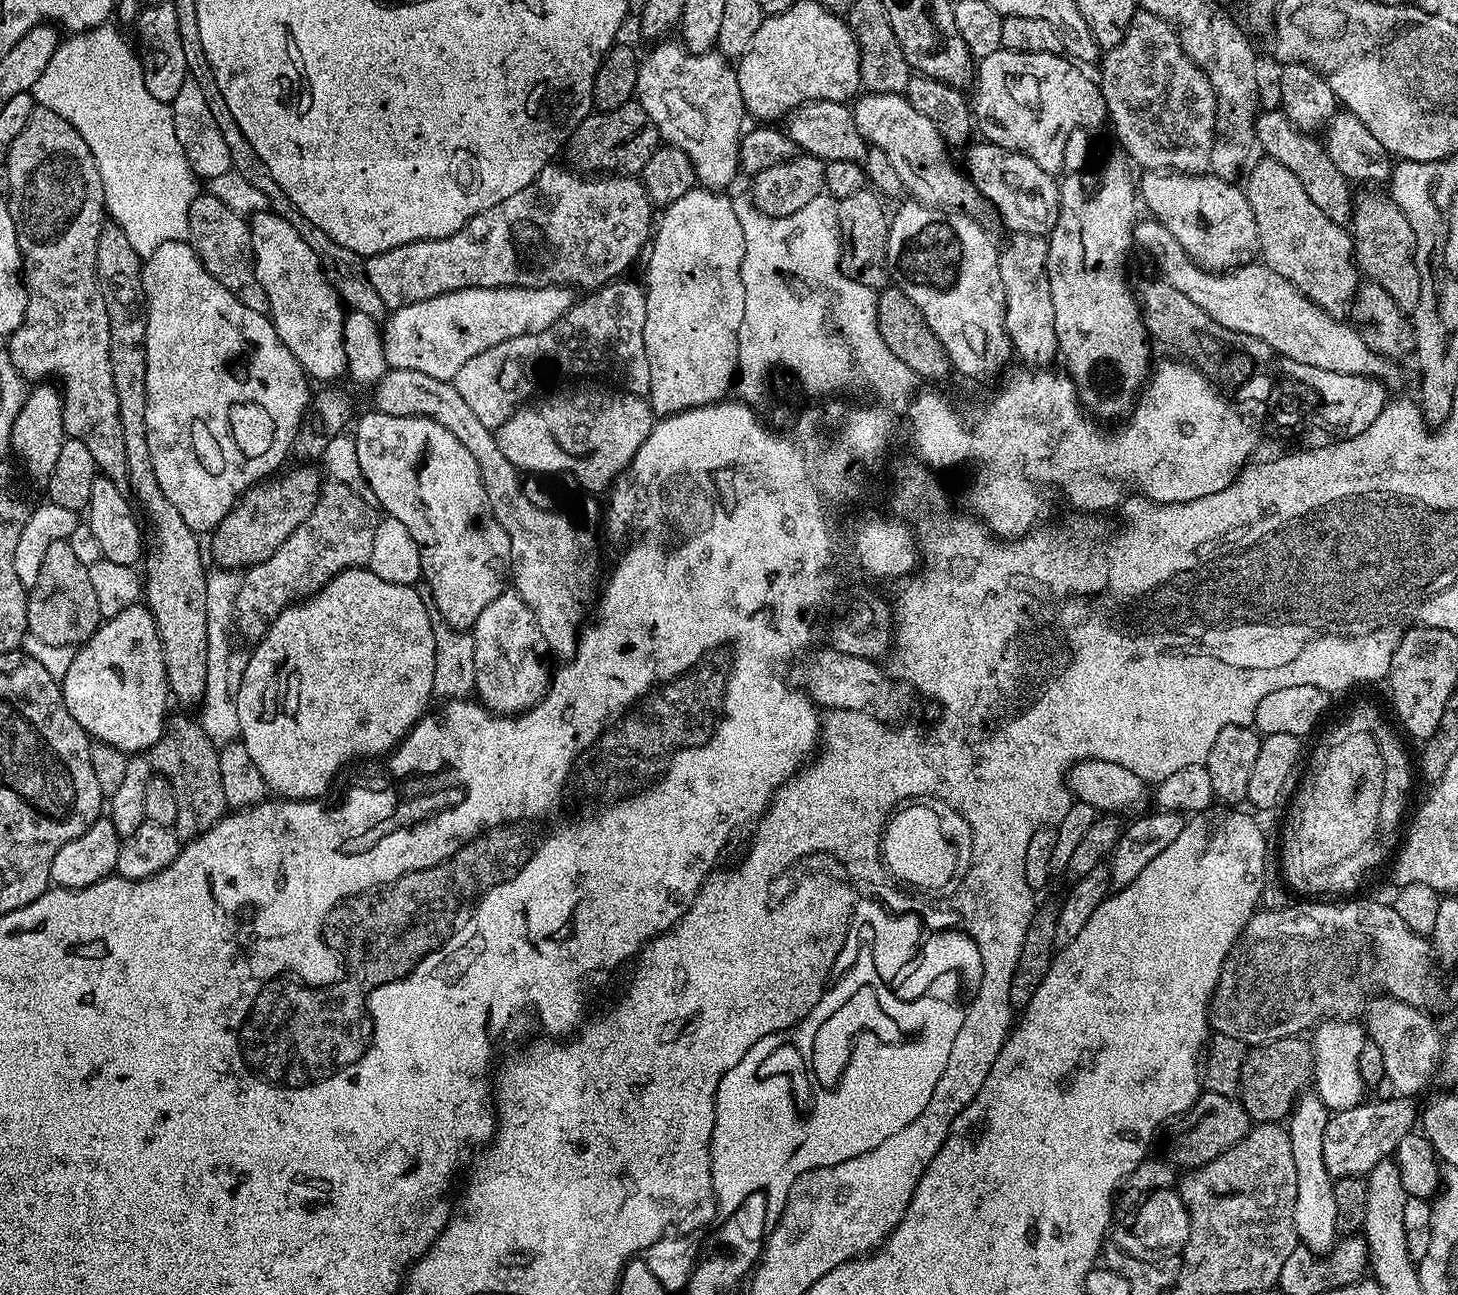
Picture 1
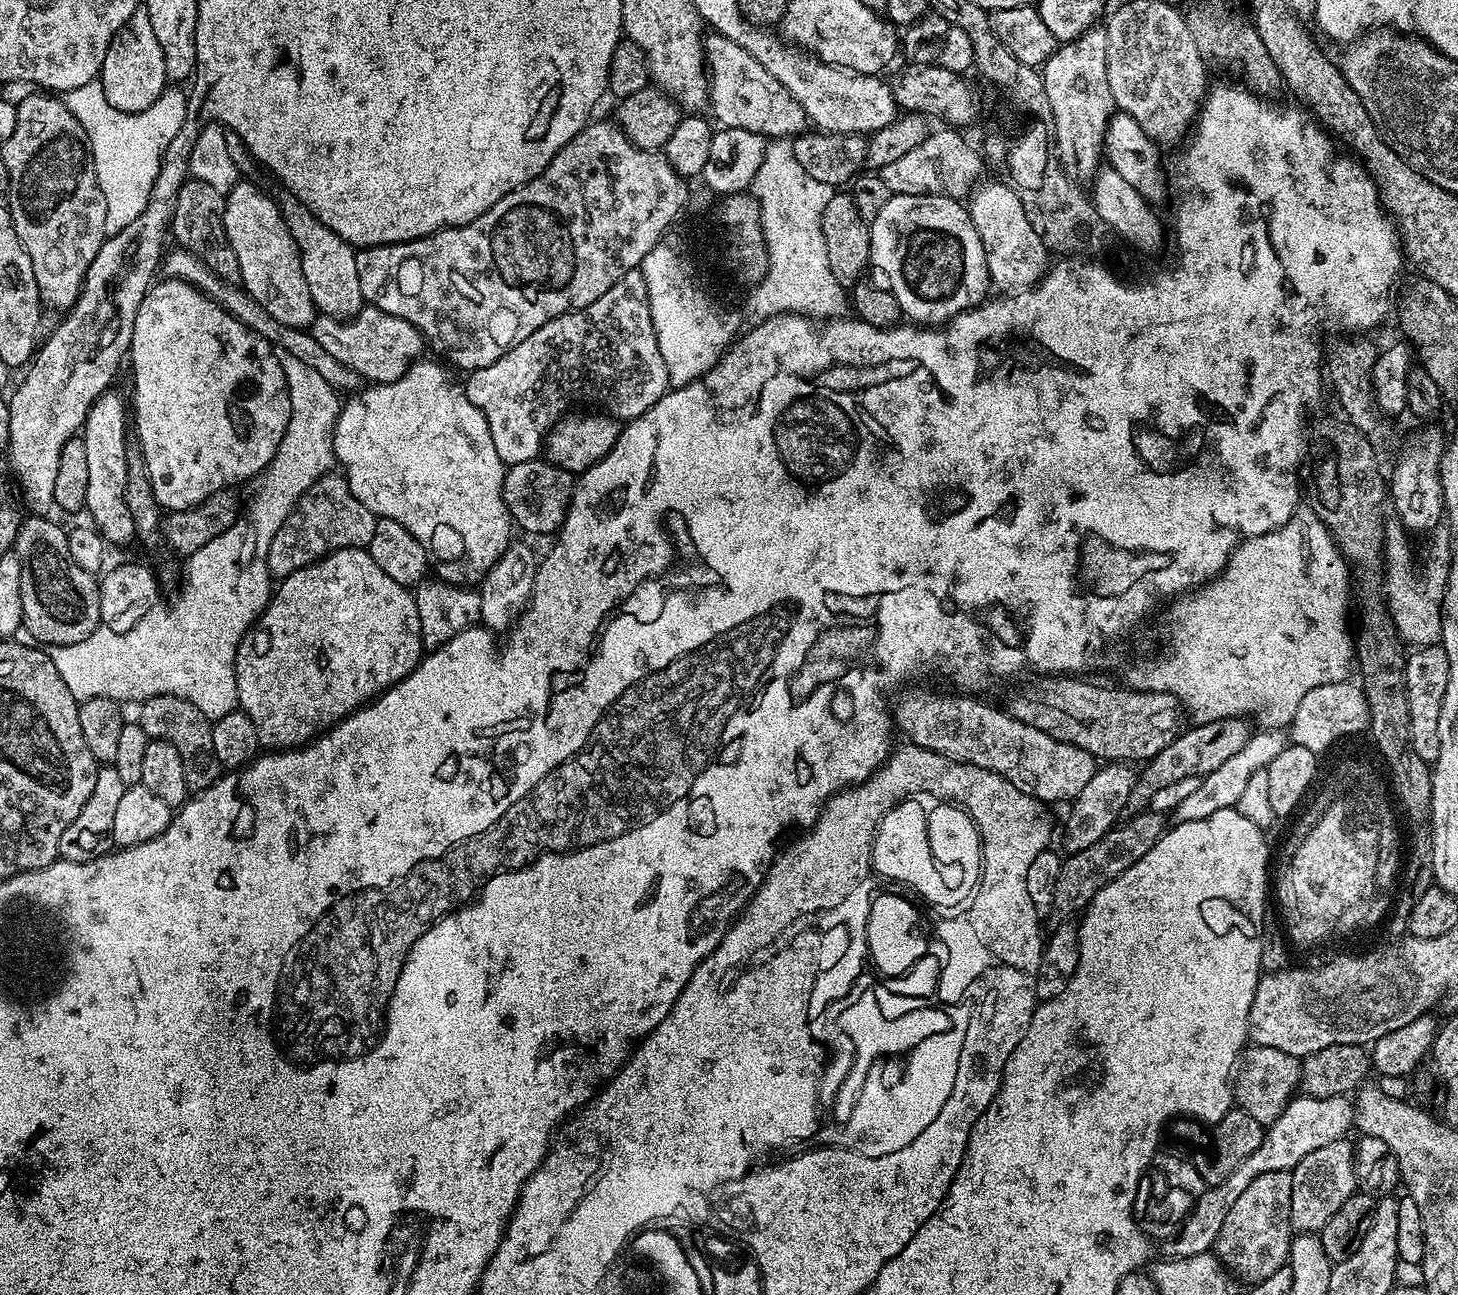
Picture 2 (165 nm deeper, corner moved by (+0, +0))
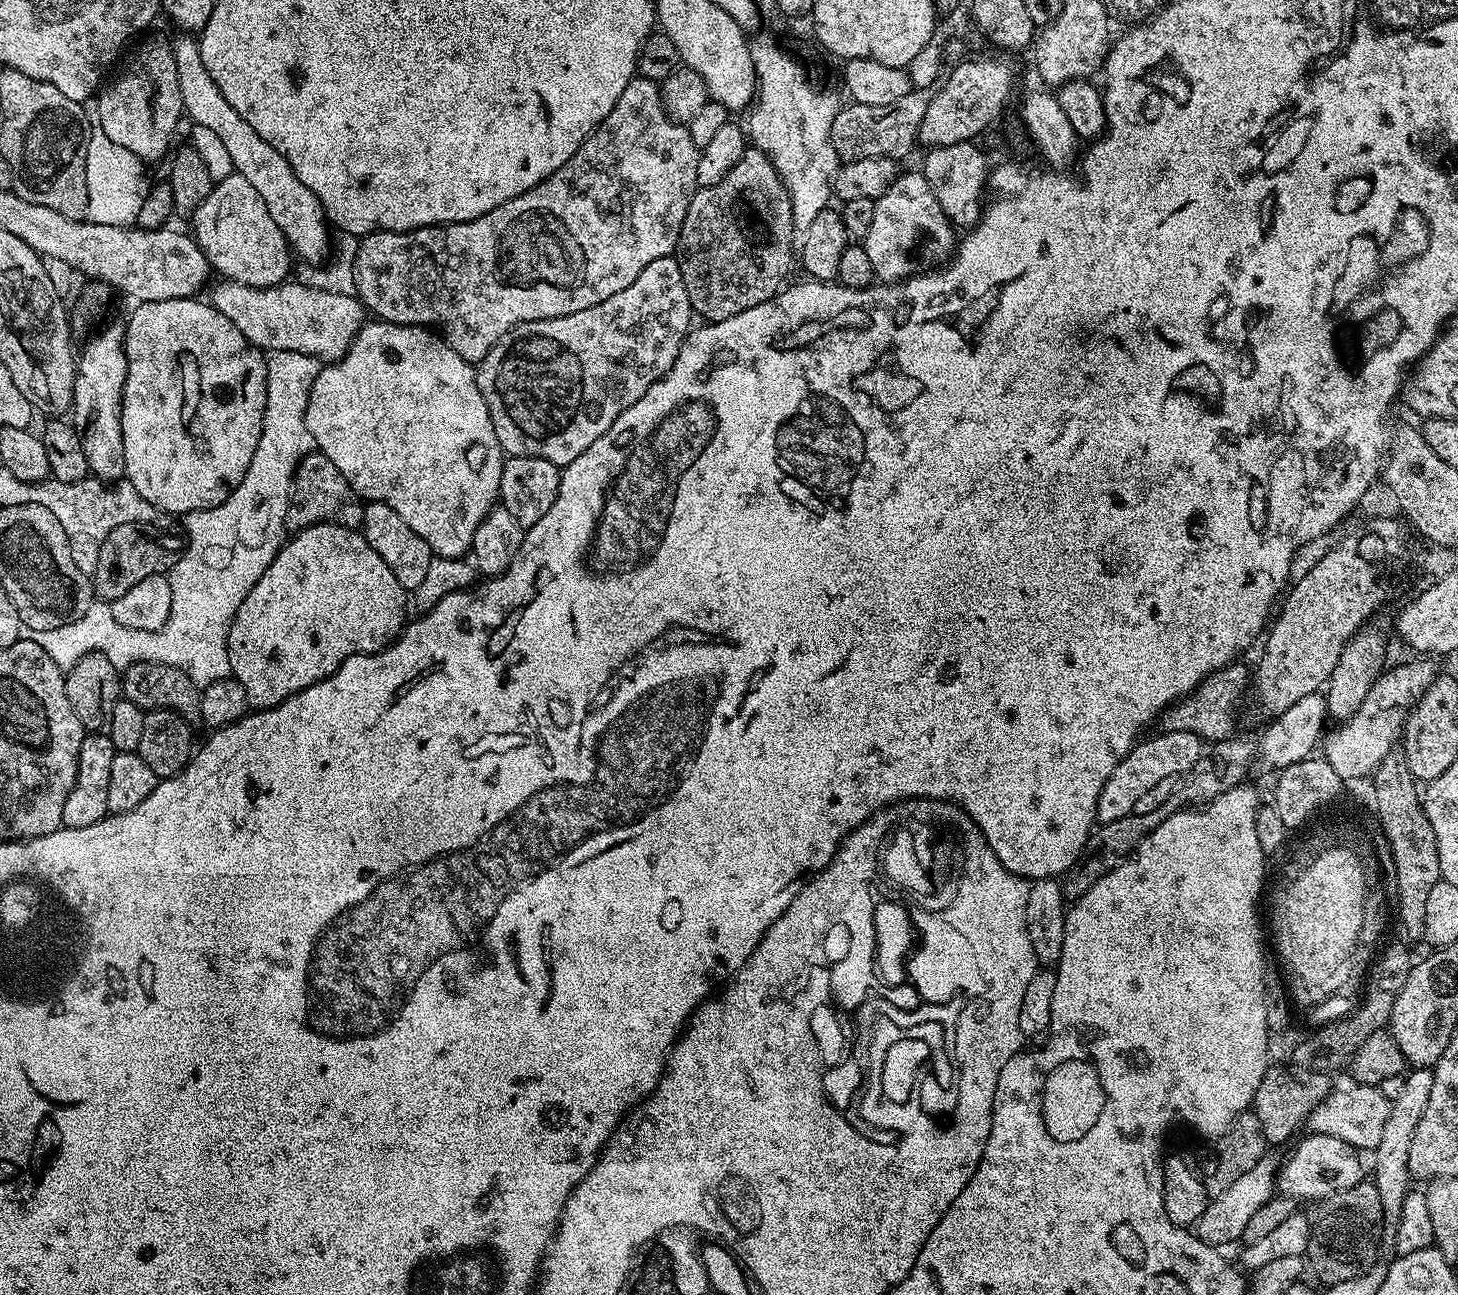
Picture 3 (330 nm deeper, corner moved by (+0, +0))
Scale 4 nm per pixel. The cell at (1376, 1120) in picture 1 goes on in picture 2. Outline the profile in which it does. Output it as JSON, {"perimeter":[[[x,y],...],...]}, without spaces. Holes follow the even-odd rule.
{"perimeter":[[[1351,1139],[1335,1140],[1326,1146],[1318,1146],[1298,1166],[1291,1169],[1292,1231],[1296,1234],[1316,1234],[1338,1214],[1338,1206],[1346,1202],[1358,1188],[1356,1183],[1356,1153]]]}

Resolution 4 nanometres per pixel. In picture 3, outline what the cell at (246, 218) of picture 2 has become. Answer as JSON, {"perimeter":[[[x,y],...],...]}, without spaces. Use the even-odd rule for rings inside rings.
{"perimeter":[[[233,174],[215,181],[208,197],[191,213],[190,220],[190,232],[197,246],[206,254],[213,273],[221,272],[223,279],[251,288],[269,288],[289,279],[293,253],[282,230],[274,218],[270,218],[266,202],[262,202],[258,190],[254,190],[246,178]]]}

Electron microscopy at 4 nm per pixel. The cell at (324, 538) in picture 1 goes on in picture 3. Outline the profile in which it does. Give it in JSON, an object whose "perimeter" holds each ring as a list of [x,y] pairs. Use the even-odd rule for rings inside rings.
{"perimeter":[[[313,450],[300,459],[292,476],[292,493],[288,496],[288,509],[284,527],[289,533],[301,532],[312,524],[333,524],[343,528],[359,529],[364,522],[365,501],[342,478],[338,466],[330,462],[319,450]]]}

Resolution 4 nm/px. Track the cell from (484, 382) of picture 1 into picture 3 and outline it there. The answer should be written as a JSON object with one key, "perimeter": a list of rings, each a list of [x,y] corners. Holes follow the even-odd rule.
{"perimeter":[[[671,255],[650,262],[650,266],[646,266],[646,270],[642,270],[642,274],[638,274],[638,278],[634,278],[634,282],[630,282],[630,286],[626,286],[626,290],[618,290],[618,294],[610,294],[610,298],[606,298],[606,302],[598,302],[598,306],[590,306],[590,310],[578,310],[578,314],[566,314],[549,320],[535,320],[519,324],[517,328],[511,328],[484,355],[483,360],[479,361],[476,368],[478,390],[482,390],[486,410],[490,410],[490,422],[494,422],[494,434],[498,438],[500,447],[508,456],[546,458],[546,462],[554,462],[561,466],[574,462],[574,458],[578,458],[578,454],[582,454],[591,444],[598,442],[598,438],[602,438],[602,434],[606,434],[606,430],[610,430],[610,426],[614,426],[614,422],[619,416],[627,408],[634,406],[634,402],[638,402],[638,398],[642,398],[642,394],[646,394],[646,390],[650,390],[650,386],[654,386],[656,380],[662,379],[670,370],[670,366],[674,366],[674,362],[678,358],[678,350],[693,327],[692,320],[694,321],[694,313],[690,298],[686,294],[686,286],[682,282],[682,270],[675,255]]]}

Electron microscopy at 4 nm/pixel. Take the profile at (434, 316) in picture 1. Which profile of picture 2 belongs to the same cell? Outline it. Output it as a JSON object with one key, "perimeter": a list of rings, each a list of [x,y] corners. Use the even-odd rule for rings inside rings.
{"perimeter":[[[365,306],[359,314],[347,320],[338,320],[334,316],[317,315],[310,325],[312,337],[326,350],[334,354],[350,370],[354,370],[365,381],[389,384],[406,374],[406,370],[421,359],[426,341],[413,324],[386,314],[382,310]]]}

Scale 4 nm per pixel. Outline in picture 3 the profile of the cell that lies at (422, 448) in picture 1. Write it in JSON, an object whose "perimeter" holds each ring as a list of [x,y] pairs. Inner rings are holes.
{"perimeter":[[[365,323],[360,333],[352,339],[352,345],[344,357],[335,362],[325,363],[321,367],[318,378],[310,390],[310,398],[306,406],[306,426],[312,435],[313,445],[323,456],[330,458],[334,466],[338,466],[342,478],[350,482],[352,489],[361,498],[368,502],[382,502],[390,506],[390,510],[397,512],[402,517],[402,522],[406,522],[406,526],[410,526],[410,530],[418,534],[418,538],[428,543],[430,550],[436,556],[464,558],[469,555],[474,542],[474,530],[478,530],[482,518],[486,518],[488,511],[497,507],[506,453],[494,434],[494,422],[490,422],[490,410],[486,410],[482,390],[478,390],[476,368],[469,361],[461,358],[445,342],[443,336],[415,324]]]}

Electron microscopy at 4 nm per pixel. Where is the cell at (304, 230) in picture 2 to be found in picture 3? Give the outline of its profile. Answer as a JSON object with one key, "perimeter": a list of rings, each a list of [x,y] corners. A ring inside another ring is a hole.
{"perimeter":[[[192,34],[176,35],[180,36],[171,37],[170,43],[174,66],[178,70],[178,90],[184,99],[183,115],[192,124],[207,126],[218,134],[218,139],[230,153],[233,173],[246,178],[246,182],[258,190],[262,202],[266,202],[266,210],[270,210],[270,218],[274,218],[275,224],[282,230],[289,249],[299,259],[301,256],[308,266],[327,261],[330,256],[330,225],[318,198],[314,198],[314,194],[310,194],[309,188],[302,183],[302,178],[294,174],[290,162],[286,162],[286,158],[282,158],[282,154],[278,154],[266,138],[260,137],[258,130],[254,130],[254,126],[250,126],[250,122],[246,122],[246,118],[242,118],[242,114],[226,102],[226,98],[222,98],[222,90],[218,90],[214,78],[210,78],[210,70],[206,70],[202,62],[199,39]]]}

